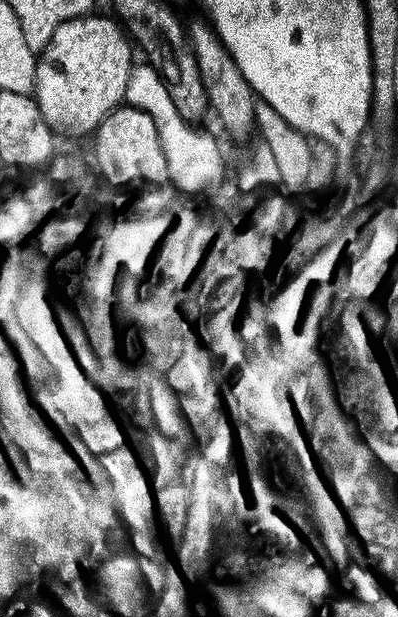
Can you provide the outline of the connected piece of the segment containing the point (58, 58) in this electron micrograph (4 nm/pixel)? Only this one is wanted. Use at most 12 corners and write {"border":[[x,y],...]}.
{"border":[[117,20],[60,23],[33,96],[51,130],[93,134],[136,58]]}

